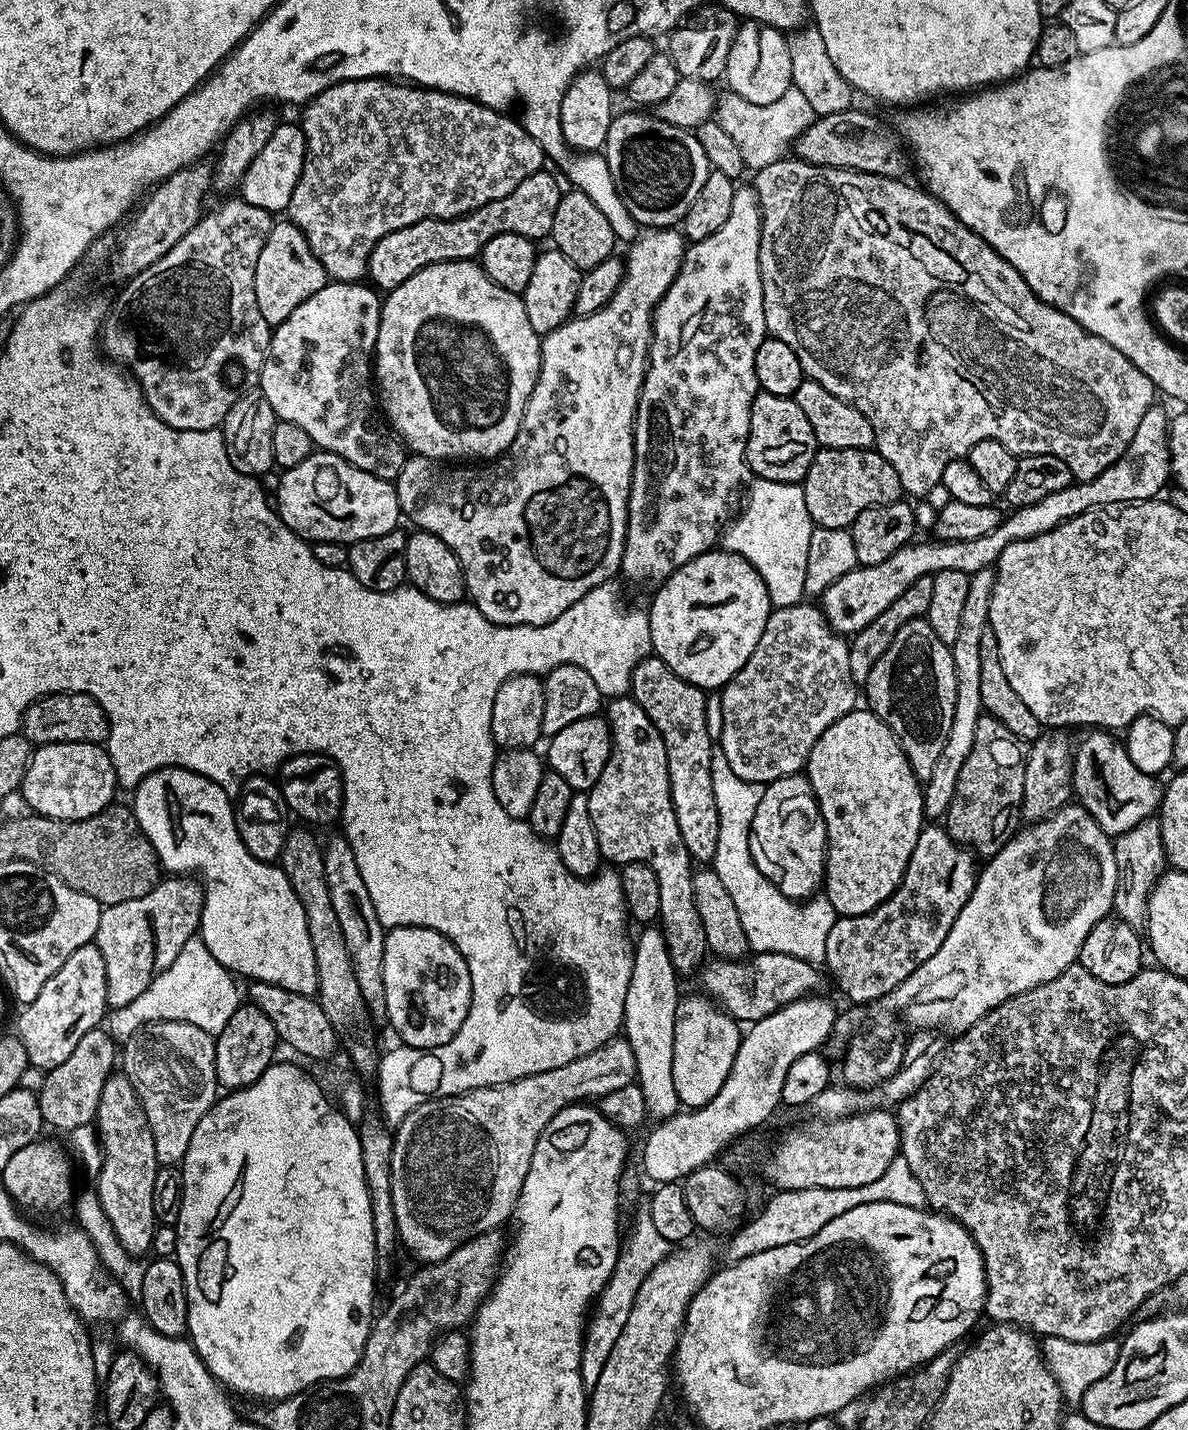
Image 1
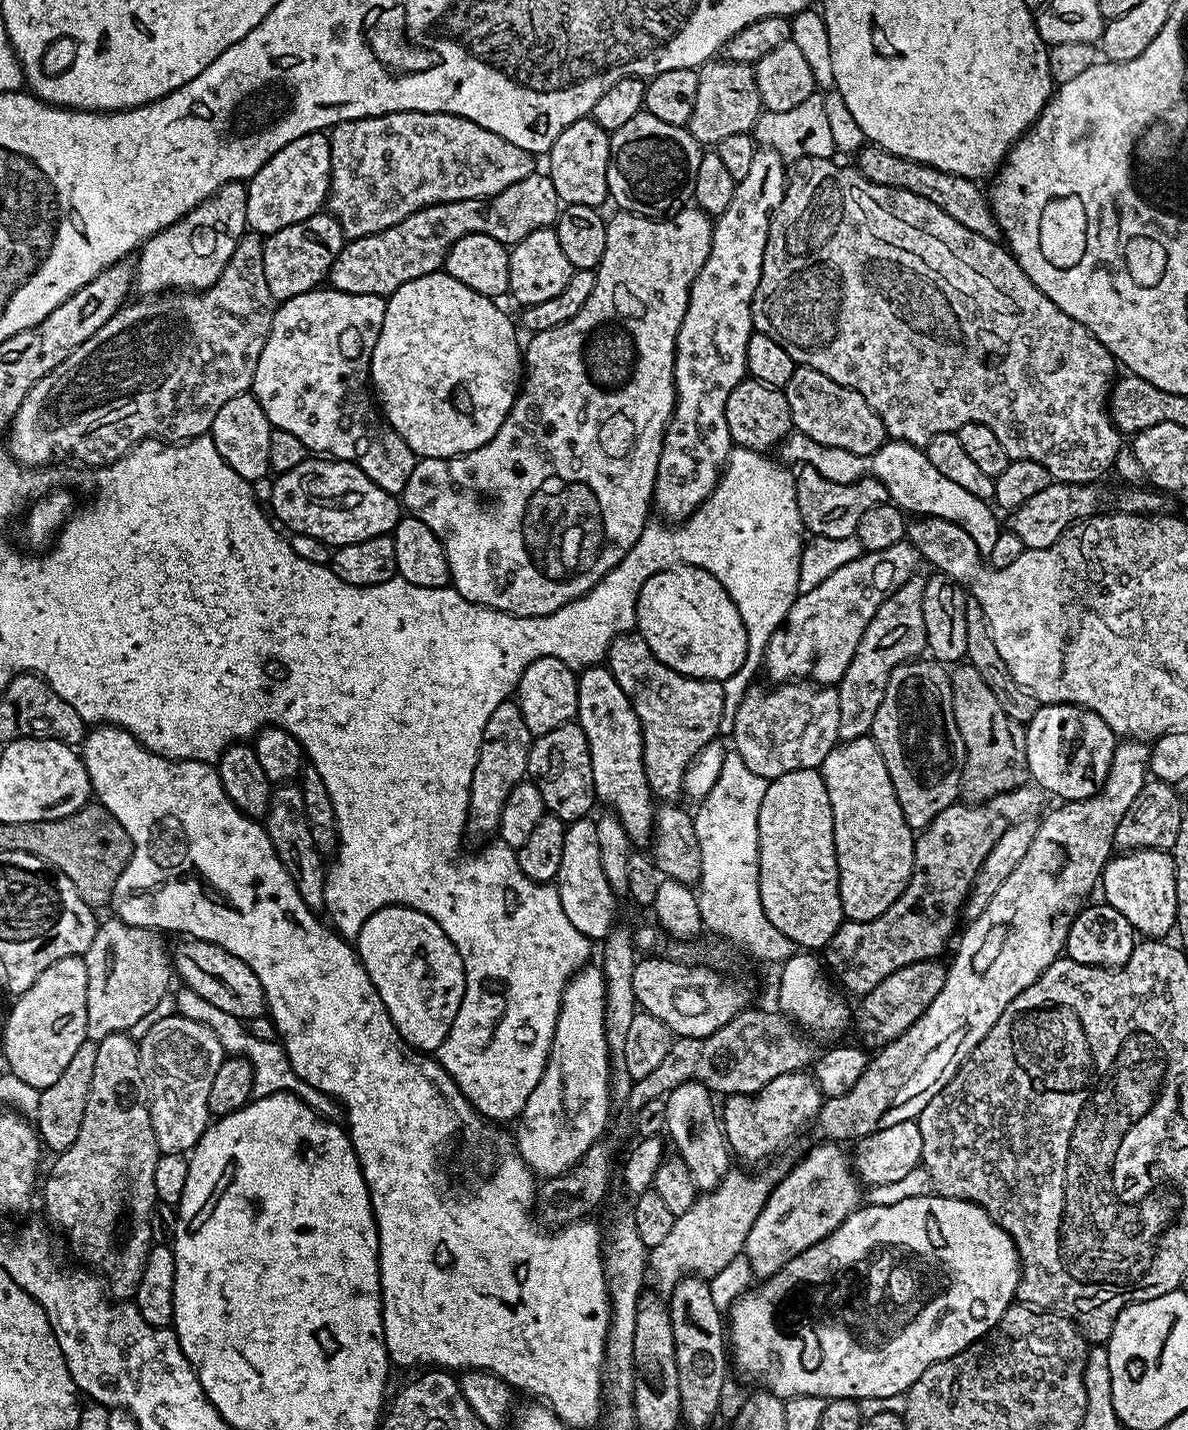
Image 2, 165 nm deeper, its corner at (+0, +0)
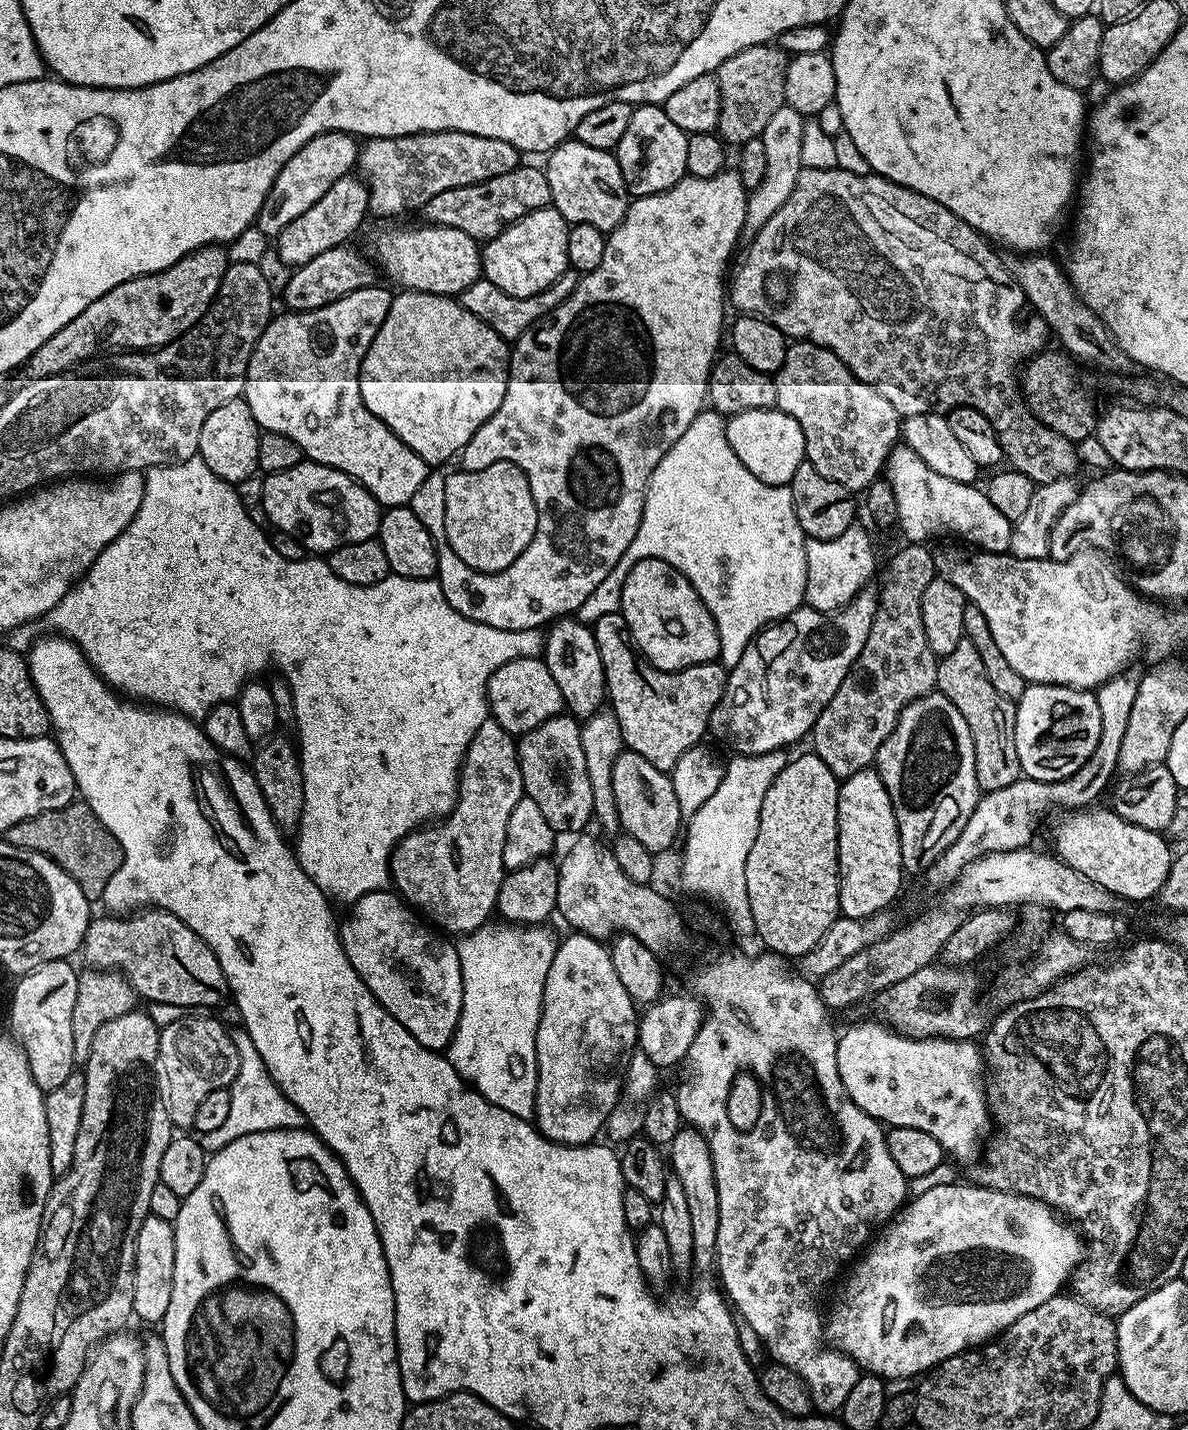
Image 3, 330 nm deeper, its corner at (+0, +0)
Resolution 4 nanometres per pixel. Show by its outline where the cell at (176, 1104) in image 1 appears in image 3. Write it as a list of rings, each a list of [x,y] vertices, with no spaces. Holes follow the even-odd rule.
[[[184,1014],[181,1020],[172,1020],[160,1030],[160,1053],[154,1065],[156,1086],[166,1106],[166,1114],[177,1129],[192,1128],[194,1114],[198,1114],[198,1106],[210,1094],[219,1088],[228,1088],[232,1079],[238,1074],[239,1056],[234,1048],[234,1042],[229,1036],[229,1029],[223,1028],[216,1020],[211,1020],[208,1014]]]

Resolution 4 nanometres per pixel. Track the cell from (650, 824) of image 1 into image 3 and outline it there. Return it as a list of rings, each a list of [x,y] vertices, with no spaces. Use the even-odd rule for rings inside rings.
[[[561,618],[547,629],[542,653],[544,665],[550,670],[558,690],[562,690],[565,709],[577,720],[583,722],[605,707],[608,687],[606,686],[606,674],[602,666],[602,654],[598,654],[598,642],[594,638],[591,627],[583,624],[579,618]]]

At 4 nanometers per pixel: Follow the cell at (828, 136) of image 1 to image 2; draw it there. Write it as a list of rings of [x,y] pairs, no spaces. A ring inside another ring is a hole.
[[[864,146],[855,157],[855,167],[869,180],[878,186],[890,186],[910,190],[910,194],[918,194],[918,198],[926,198],[926,202],[934,202],[938,210],[946,210],[954,222],[962,222],[966,230],[974,230],[974,234],[982,234],[982,238],[999,241],[1002,233],[996,215],[992,213],[992,205],[979,183],[955,176],[949,172],[938,170],[934,166],[926,166],[922,162],[914,162],[910,158],[898,158],[898,154],[890,154],[875,146]]]

